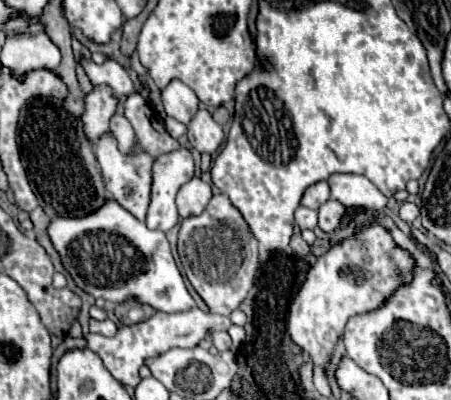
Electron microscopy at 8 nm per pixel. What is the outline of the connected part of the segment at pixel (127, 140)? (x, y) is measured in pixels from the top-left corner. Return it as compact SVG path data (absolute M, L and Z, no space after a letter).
M114 115L112 121L110 121L110 133L114 135L116 143L118 143L118 149L124 153L124 155L132 155L134 149L136 149L136 135L134 135L134 129L130 127L128 119L124 115Z

